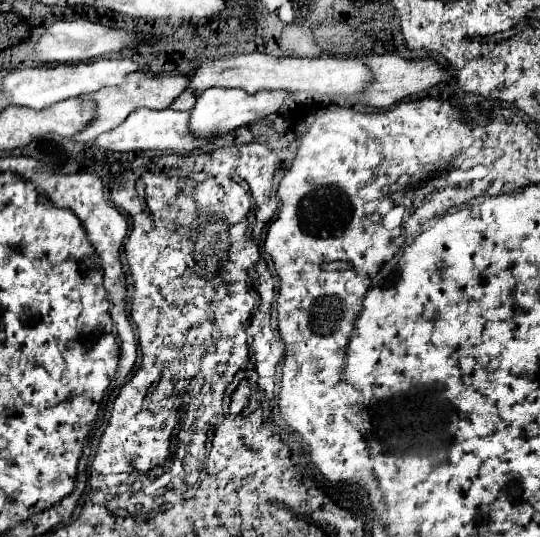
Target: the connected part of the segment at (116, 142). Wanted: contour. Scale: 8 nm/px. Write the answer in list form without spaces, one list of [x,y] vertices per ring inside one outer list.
[[[136,109],[132,111],[122,125],[118,125],[112,131],[102,133],[96,141],[92,141],[92,147],[102,147],[108,151],[142,151],[142,149],[158,149],[158,151],[174,151],[174,153],[190,153],[202,145],[208,143],[208,139],[196,139],[188,131],[188,115],[184,111],[174,111],[174,109]]]

